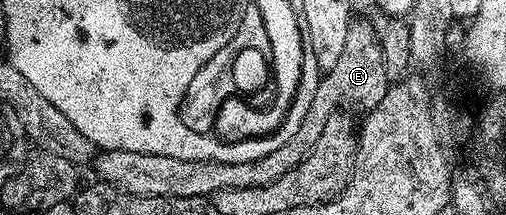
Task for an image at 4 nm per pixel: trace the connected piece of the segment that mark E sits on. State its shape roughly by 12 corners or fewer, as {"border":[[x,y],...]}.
{"border":[[349,20],[299,133],[259,161],[101,151],[96,178],[135,197],[271,185],[311,153],[327,117],[372,111],[391,72],[376,26]]}

